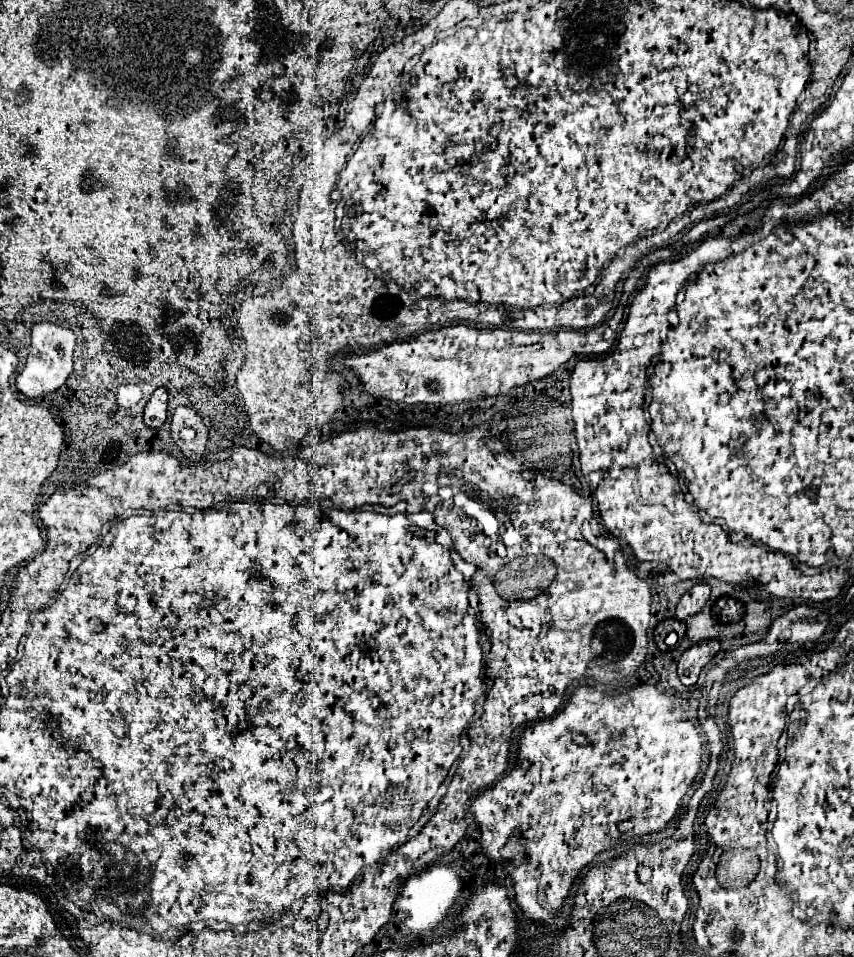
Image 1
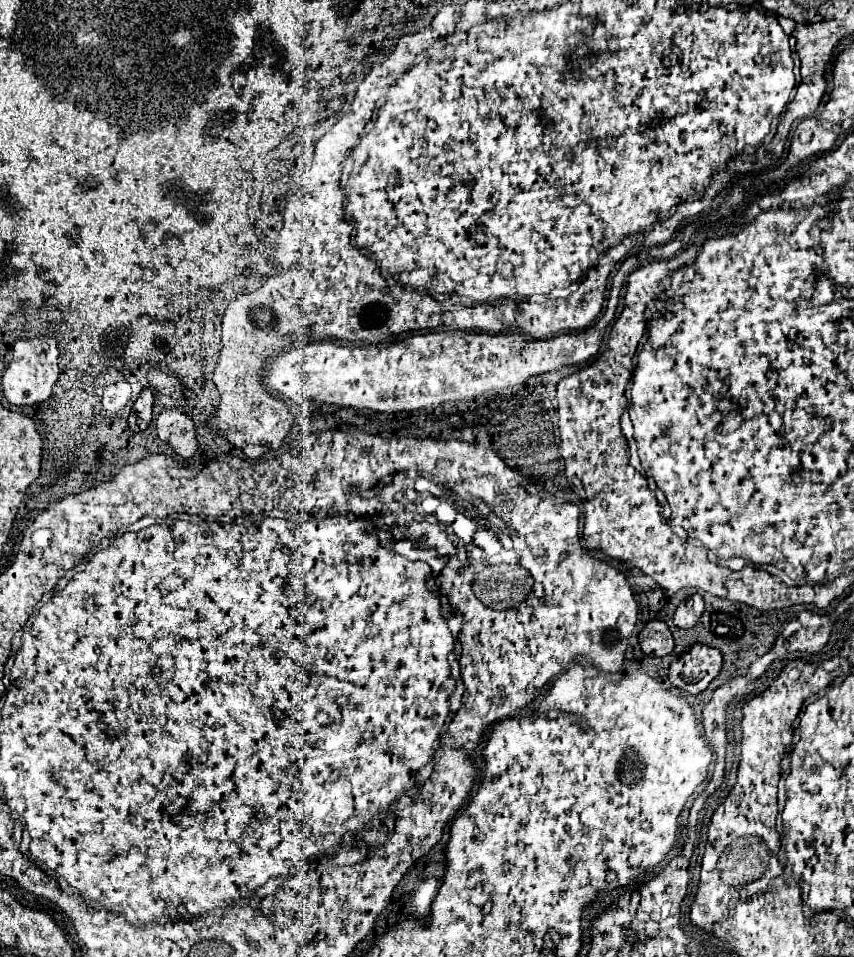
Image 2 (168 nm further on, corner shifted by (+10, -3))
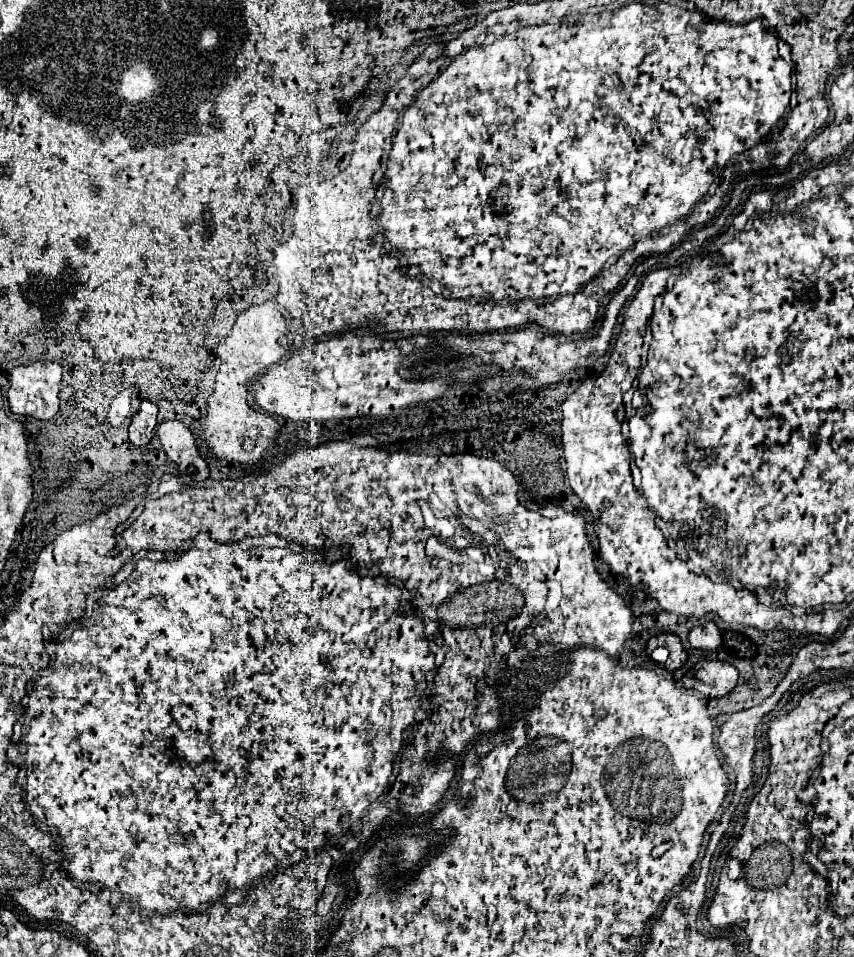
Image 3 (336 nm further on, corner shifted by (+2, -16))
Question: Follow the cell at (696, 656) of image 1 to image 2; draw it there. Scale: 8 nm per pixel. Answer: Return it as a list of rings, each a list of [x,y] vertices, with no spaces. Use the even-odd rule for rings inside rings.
[[[692,645],[670,663],[668,679],[672,687],[684,693],[700,693],[718,675],[722,667],[722,655],[708,645]]]

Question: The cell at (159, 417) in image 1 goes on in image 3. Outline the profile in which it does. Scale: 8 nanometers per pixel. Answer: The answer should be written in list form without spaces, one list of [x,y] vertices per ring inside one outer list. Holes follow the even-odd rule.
[[[144,400],[140,410],[132,416],[130,422],[130,442],[134,446],[146,446],[152,438],[152,430],[156,426],[156,416],[158,416],[158,408],[156,404]]]

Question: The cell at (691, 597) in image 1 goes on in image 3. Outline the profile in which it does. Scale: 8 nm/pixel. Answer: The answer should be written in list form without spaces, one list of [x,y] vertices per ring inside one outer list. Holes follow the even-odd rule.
[[[710,620],[710,622],[694,628],[688,636],[688,642],[692,648],[698,648],[698,650],[716,650],[722,644],[722,632]]]

